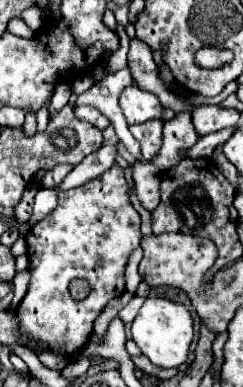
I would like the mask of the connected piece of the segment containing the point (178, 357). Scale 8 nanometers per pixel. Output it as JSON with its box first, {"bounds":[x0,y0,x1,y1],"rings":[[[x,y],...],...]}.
{"bounds":[130,297,194,369],"rings":[[[148,297],[140,309],[140,313],[136,315],[136,319],[132,321],[130,327],[132,339],[134,343],[140,347],[140,351],[158,367],[162,369],[170,369],[170,367],[180,367],[186,363],[188,359],[188,349],[194,337],[194,329],[192,329],[192,315],[190,311],[180,305],[174,303],[170,299],[164,297]]]}

